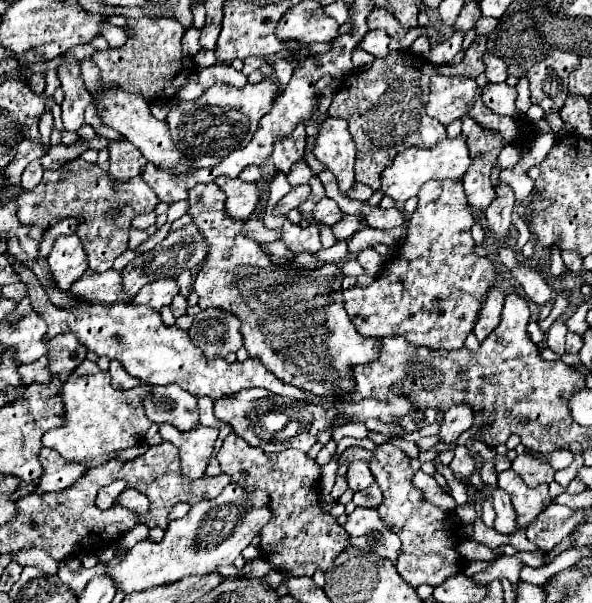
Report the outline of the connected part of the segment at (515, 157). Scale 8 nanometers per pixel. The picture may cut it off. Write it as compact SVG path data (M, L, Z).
M511 143L511 145L505 145L499 159L497 159L497 167L499 169L507 169L507 167L513 167L519 159L521 159L521 147L517 147L517 143Z

